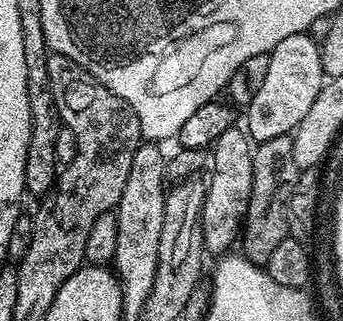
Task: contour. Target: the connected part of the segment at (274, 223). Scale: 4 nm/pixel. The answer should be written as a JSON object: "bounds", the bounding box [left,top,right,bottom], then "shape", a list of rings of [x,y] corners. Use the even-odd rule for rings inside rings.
{"bounds":[240,134,300,267],"shape":[[[290,134],[264,140],[254,146],[252,160],[252,196],[248,204],[246,221],[240,235],[241,253],[255,266],[265,267],[268,256],[290,233],[285,205],[289,199],[291,187],[298,181],[300,173],[294,155],[294,139]]]}

